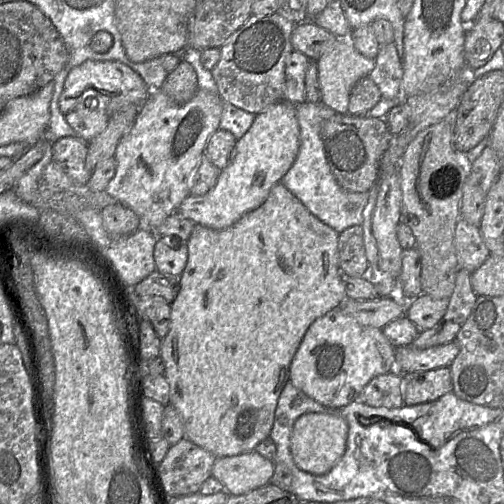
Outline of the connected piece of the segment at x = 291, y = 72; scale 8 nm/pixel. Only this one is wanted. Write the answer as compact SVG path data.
M293 50L285 64L285 100L300 104L306 102L305 98L305 75L311 60L303 53Z

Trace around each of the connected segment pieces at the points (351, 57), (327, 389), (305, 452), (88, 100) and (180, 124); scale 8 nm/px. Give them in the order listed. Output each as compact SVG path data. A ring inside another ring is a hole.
M348 37L339 38L335 45L317 60L321 102L338 113L348 113L352 87L373 70L375 59L359 53Z
M339 307L310 325L291 362L289 381L316 402L341 409L360 400L360 393L373 378L396 371L395 349L382 329L360 325Z
M308 413L294 423L291 435L291 453L295 465L307 473L324 475L343 457L348 438L347 421L339 414Z
M95 89L86 90L81 96L81 102L65 114L66 121L76 133L75 136L86 142L104 131L109 120L106 112L108 95L97 93Z
M161 89L149 90L130 131L117 145L116 172L105 190L139 217L141 228L155 235L155 229L190 195L190 180L207 140L219 129L222 104L218 93L201 89L183 105L173 103Z

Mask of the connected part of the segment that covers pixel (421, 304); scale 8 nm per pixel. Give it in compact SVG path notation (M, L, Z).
M426 294L407 302L405 316L421 331L433 328L444 316L448 306L448 300L435 299Z

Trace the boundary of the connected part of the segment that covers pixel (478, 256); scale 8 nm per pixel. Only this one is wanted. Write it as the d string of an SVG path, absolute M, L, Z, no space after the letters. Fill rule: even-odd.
M459 218L454 232L454 247L460 268L469 272L479 268L491 254L479 226Z

